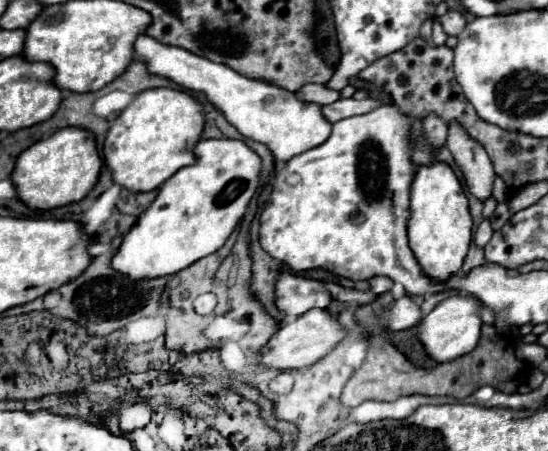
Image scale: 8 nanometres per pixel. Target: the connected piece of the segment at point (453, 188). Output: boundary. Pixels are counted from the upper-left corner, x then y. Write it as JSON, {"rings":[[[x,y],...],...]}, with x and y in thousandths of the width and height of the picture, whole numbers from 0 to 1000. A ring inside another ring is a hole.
{"rings":[[[801,355],[783,368],[765,368],[750,412],[750,483],[743,510],[746,545],[772,603],[794,621],[816,621],[823,608],[838,603],[863,532],[859,506],[863,488],[856,470],[856,443],[827,373]]]}

